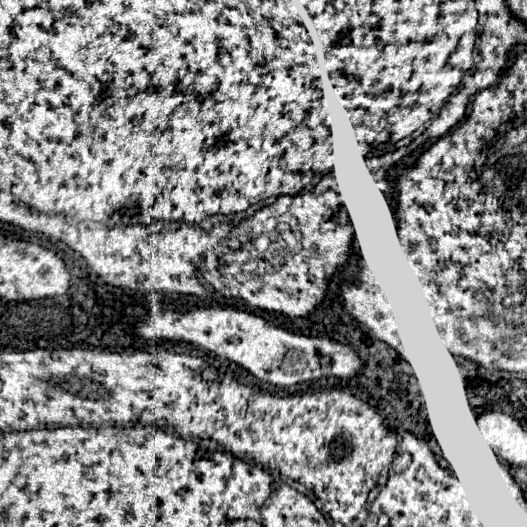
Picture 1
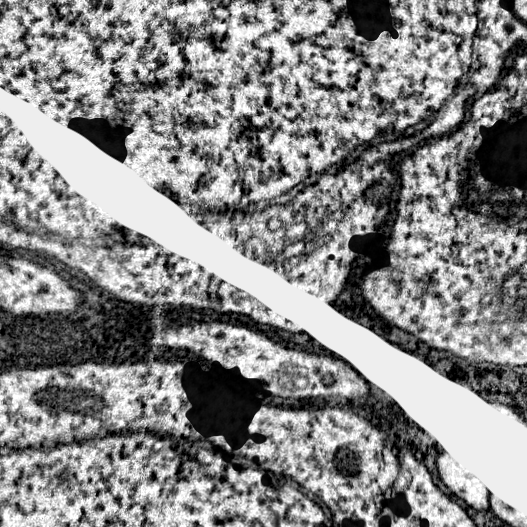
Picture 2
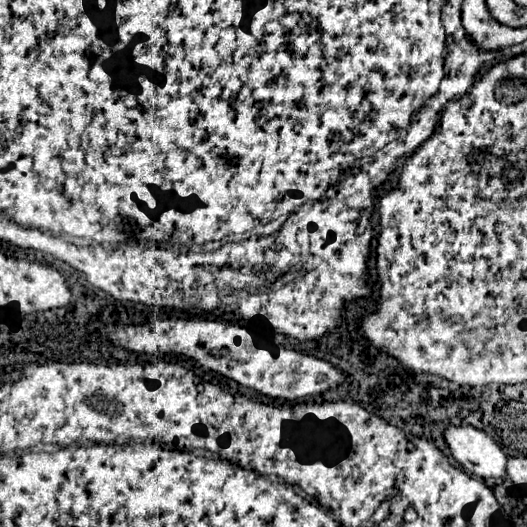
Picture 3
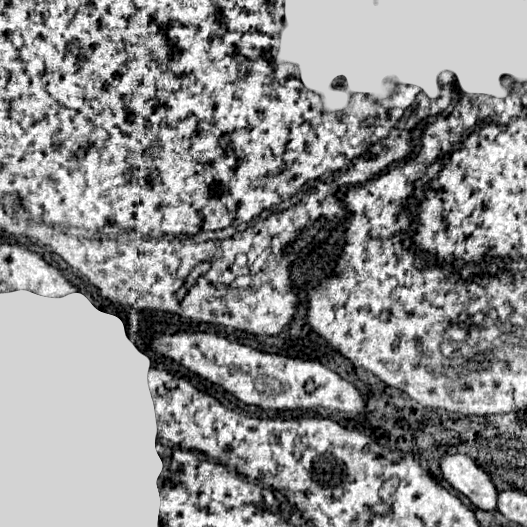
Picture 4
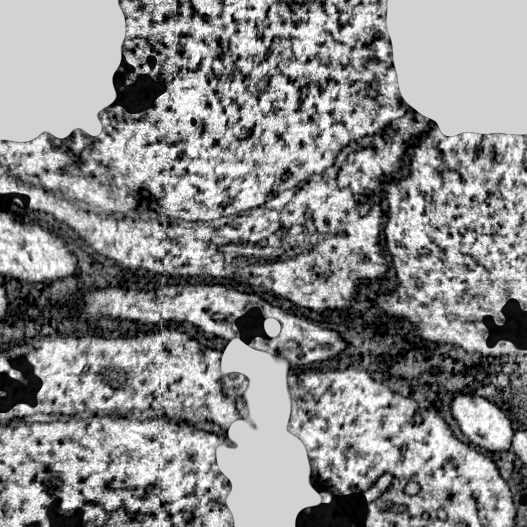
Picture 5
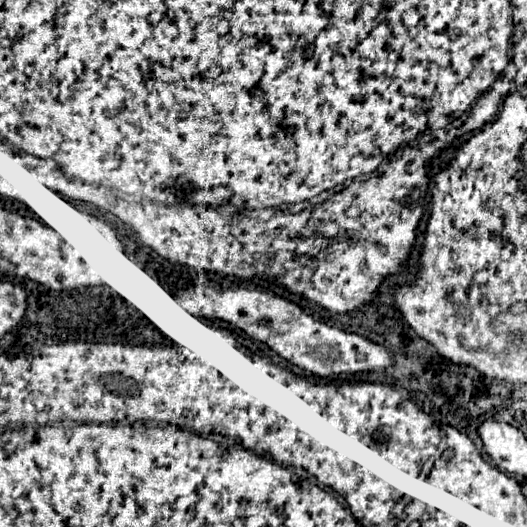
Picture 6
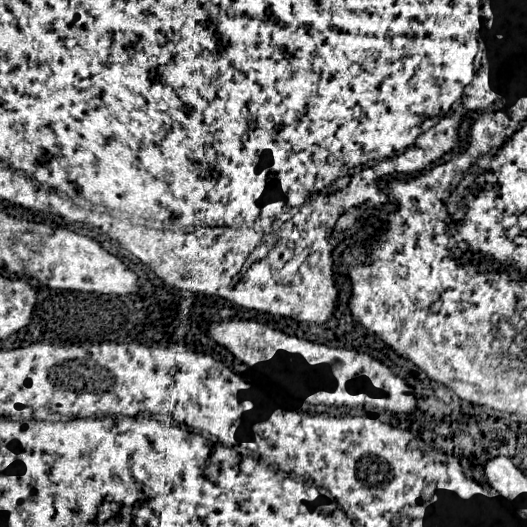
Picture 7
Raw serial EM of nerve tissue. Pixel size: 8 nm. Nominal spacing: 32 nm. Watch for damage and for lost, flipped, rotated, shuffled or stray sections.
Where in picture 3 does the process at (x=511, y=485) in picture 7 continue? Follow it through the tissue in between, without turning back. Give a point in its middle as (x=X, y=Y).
(x=472, y=447)

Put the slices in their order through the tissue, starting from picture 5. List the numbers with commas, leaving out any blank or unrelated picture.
5, 3, 6, 1, 2, 4, 7

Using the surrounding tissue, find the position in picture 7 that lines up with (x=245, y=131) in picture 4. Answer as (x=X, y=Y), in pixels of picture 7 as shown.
(x=294, y=124)

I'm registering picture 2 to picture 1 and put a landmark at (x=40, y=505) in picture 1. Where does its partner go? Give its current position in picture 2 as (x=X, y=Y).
(x=33, y=526)

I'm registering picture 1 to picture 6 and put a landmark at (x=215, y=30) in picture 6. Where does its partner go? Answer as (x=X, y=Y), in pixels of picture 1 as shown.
(x=173, y=39)

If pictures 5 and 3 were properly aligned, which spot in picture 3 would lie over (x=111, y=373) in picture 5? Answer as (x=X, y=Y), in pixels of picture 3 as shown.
(x=106, y=403)

